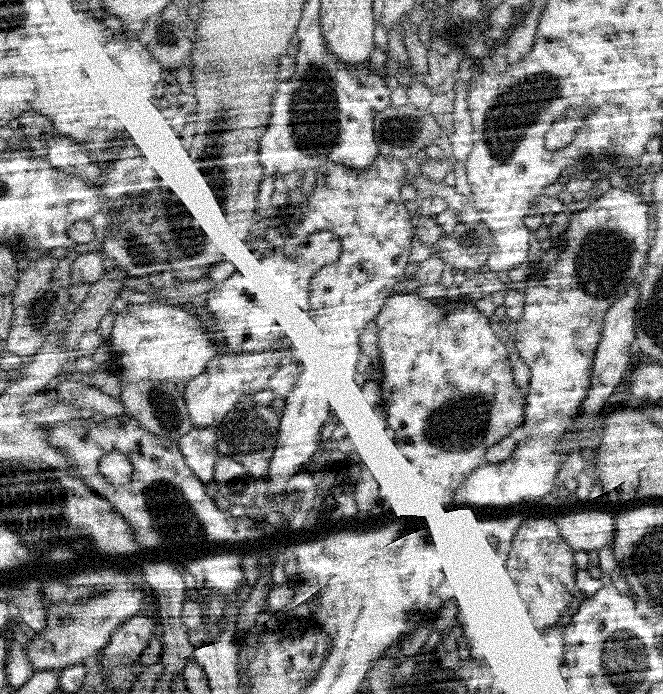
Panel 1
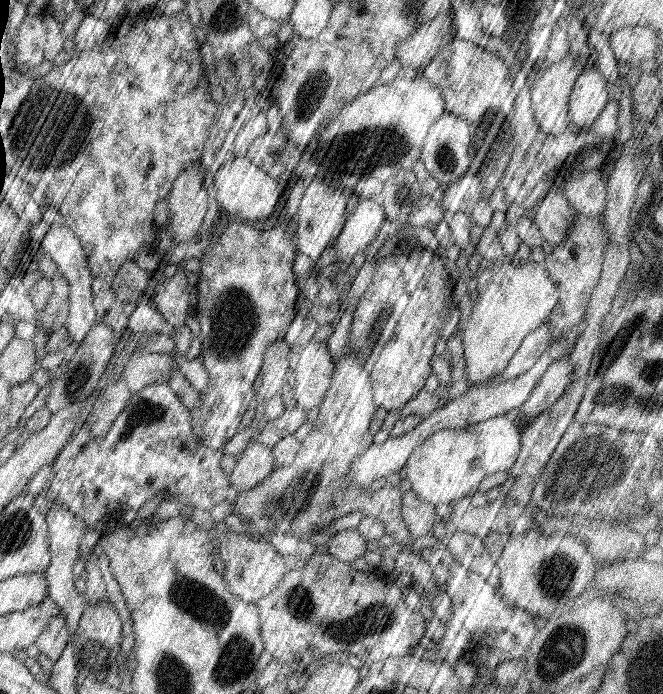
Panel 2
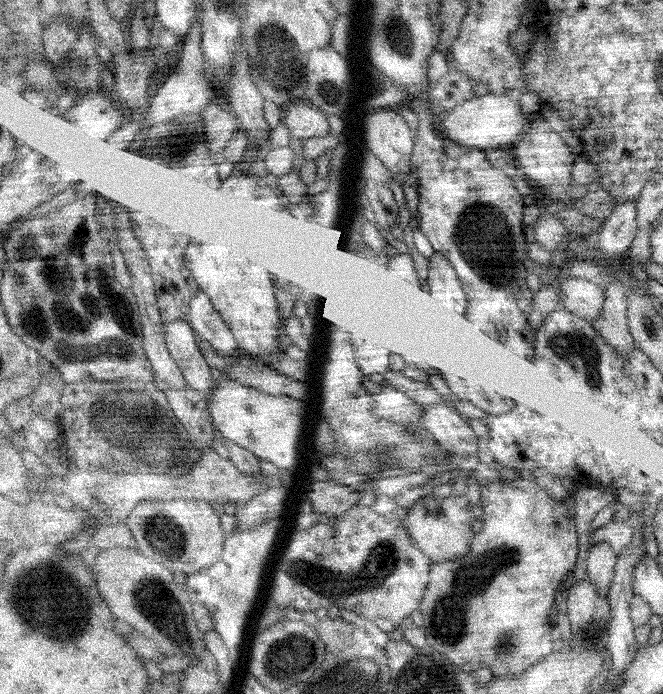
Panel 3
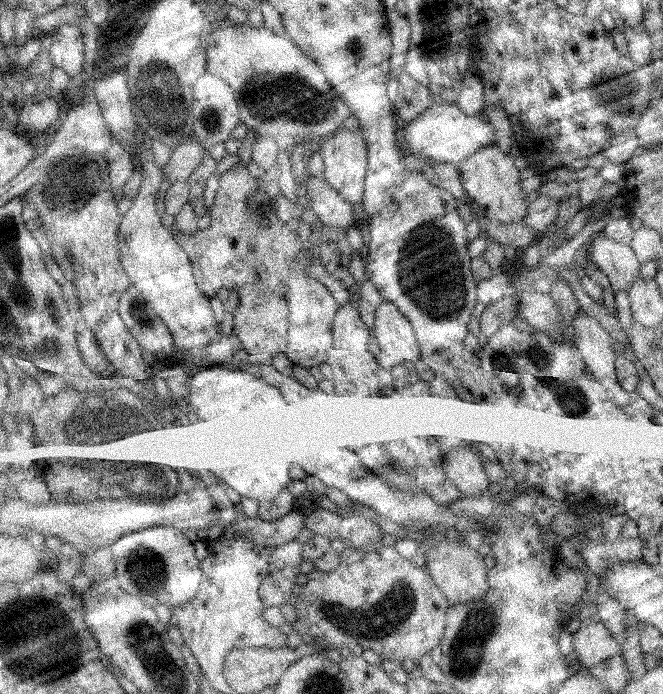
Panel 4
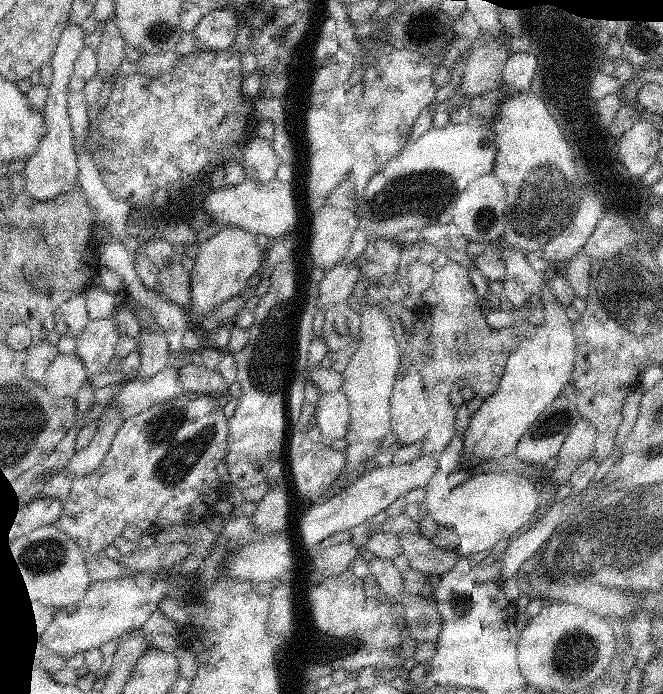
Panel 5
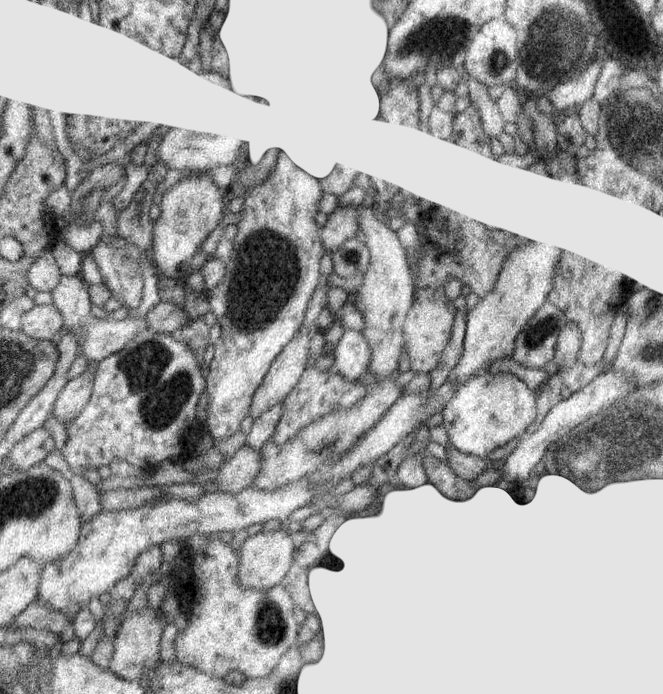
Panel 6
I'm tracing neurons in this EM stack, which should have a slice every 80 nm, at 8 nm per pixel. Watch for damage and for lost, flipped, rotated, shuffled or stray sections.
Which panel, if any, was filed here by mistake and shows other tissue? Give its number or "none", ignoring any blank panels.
1

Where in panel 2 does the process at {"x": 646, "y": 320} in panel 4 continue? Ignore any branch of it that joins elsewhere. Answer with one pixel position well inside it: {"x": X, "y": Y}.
{"x": 17, "y": 364}

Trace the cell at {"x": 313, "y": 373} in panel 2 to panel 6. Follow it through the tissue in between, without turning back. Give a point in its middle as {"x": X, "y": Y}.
{"x": 351, "y": 357}

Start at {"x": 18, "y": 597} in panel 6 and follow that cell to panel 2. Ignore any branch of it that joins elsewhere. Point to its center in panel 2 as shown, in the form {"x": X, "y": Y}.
{"x": 15, "y": 593}

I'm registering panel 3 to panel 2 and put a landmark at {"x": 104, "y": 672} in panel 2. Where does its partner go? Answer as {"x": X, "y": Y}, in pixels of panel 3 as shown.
{"x": 584, "y": 639}

